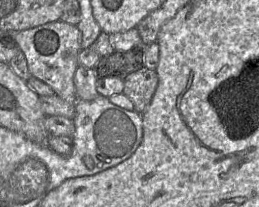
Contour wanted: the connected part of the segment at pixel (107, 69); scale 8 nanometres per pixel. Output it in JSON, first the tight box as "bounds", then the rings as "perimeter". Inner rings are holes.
{"bounds":[96,46,145,79],"perimeter":[[[145,46],[134,47],[127,51],[117,51],[101,57],[96,66],[99,77],[120,77],[124,79],[144,67]]]}

